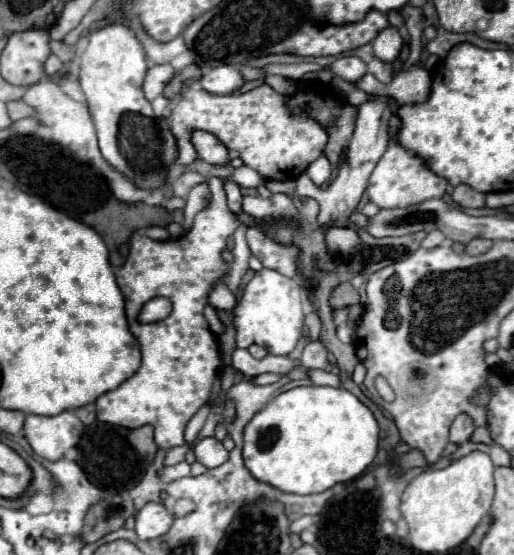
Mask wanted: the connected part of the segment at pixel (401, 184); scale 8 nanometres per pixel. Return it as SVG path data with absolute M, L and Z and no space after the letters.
M393 114L391 122L389 122L389 130L391 130L389 146L387 146L383 158L377 162L371 178L369 178L367 194L369 194L371 202L375 202L379 208L411 206L415 202L425 202L425 200L431 200L431 198L441 198L445 194L445 190L447 190L447 180L445 178L437 176L429 168L425 168L425 162L415 152L405 150L397 142L399 128L401 128L401 118L397 114Z

